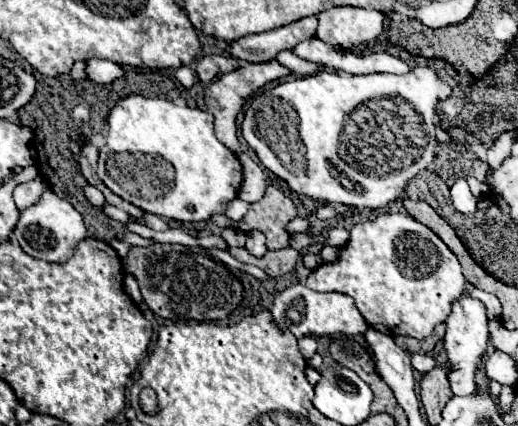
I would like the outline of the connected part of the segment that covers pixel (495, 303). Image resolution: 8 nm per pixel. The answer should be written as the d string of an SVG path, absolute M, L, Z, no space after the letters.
M467 284L467 292L485 304L485 308L487 308L487 318L489 318L489 320L495 320L497 316L501 316L501 304L499 304L499 300L497 300L495 296L491 296L491 294L475 288L473 284Z

